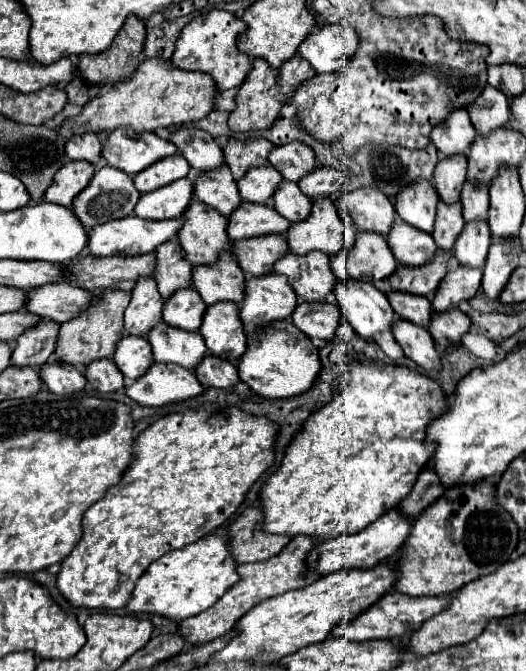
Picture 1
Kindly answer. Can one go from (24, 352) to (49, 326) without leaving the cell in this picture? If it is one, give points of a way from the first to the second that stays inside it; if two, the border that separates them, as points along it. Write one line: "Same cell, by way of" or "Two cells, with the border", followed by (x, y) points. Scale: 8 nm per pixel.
Same cell, by way of (30, 340)

